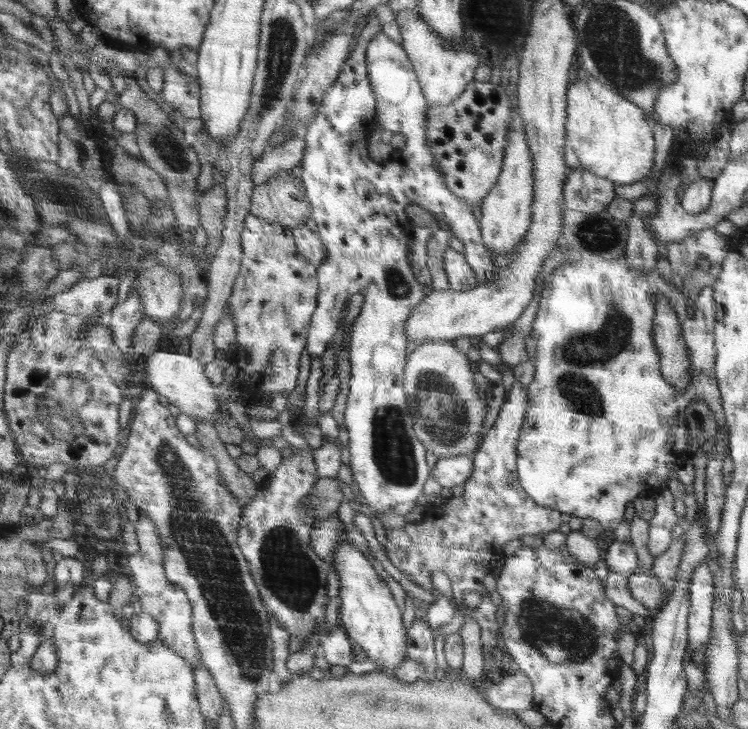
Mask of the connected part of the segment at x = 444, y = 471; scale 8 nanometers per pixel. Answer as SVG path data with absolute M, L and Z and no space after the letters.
M458 455L437 459L431 469L434 480L444 488L462 485L472 476L474 460L472 456Z

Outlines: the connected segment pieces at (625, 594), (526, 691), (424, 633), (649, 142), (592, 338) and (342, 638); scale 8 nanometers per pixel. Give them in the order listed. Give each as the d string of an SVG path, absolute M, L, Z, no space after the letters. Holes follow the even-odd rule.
M605 572L604 574L606 579L605 596L608 596L616 607L623 606L634 615L639 614L650 619L653 618L655 611L648 609L631 594L628 588L628 576L614 572Z
M522 671L500 673L484 686L484 696L496 709L521 712L533 708L533 689Z
M414 619L409 630L408 658L424 665L425 680L435 680L438 675L434 648L435 635L429 624L422 619Z
M584 74L568 88L567 104L567 144L572 146L582 167L619 185L638 183L648 178L656 164L656 134L645 109Z
M582 252L580 253L580 261L578 263L572 263L572 265L562 265L558 268L556 268L552 274L550 274L548 277L543 279L542 284L540 284L540 290L538 294L538 312L536 312L535 319L533 322L531 322L531 332L529 333L529 336L534 338L536 340L536 358L535 362L533 363L535 366L535 374L534 379L529 385L529 408L527 409L524 424L522 427L521 432L521 440L518 443L518 472L520 476L520 481L522 488L525 489L525 491L528 493L530 497L533 498L534 501L537 502L538 505L544 505L547 508L550 509L557 509L558 512L564 513L564 514L570 514L572 516L578 516L578 518L593 518L594 520L598 520L600 524L604 528L607 528L607 530L614 530L620 522L622 522L622 518L624 518L624 510L626 510L626 504L633 503L640 494L644 494L644 496L657 496L657 494L666 486L666 482L668 482L668 472L672 470L672 466L676 466L676 468L680 468L680 464L684 464L684 462L689 462L688 458L690 458L690 454L688 454L688 447L689 447L689 435L686 434L686 422L684 422L684 408L690 404L690 400L704 400L706 404L708 404L710 410L714 413L716 422L717 422L717 433L709 442L705 442L705 448L703 448L703 451L707 454L707 458L709 460L710 455L717 455L718 453L722 453L724 456L728 455L729 445L728 445L728 428L725 424L725 413L724 413L724 401L721 399L721 389L719 385L717 384L717 380L715 379L715 359L716 359L716 349L714 346L714 327L715 327L715 301L713 298L713 288L706 286L705 288L702 288L702 291L700 291L700 295L694 299L694 316L692 318L688 318L688 312L686 312L686 295L684 295L683 291L679 291L676 286L672 283L665 282L658 273L658 268L654 266L654 269L652 271L638 271L638 269L634 269L633 266L630 266L629 264L629 258L626 258L626 256L622 256L620 258L616 259L603 259L602 257L596 255L596 254L590 254ZM658 295L664 295L666 298L668 298L668 301L670 301L671 307L676 311L680 328L682 329L682 338L685 342L685 346L687 346L688 353L690 353L690 362L692 362L692 369L694 369L694 374L692 374L690 382L687 384L687 387L685 389L677 389L672 383L668 383L665 381L665 378L663 377L662 372L660 372L660 356L658 356L658 352L656 352L657 348L655 347L655 344L653 343L653 318L655 313L655 304L654 299L656 299L656 296Z
M336 627L328 634L322 636L319 644L320 652L324 660L330 665L347 666L354 662L354 651L352 650L352 641L341 627Z

